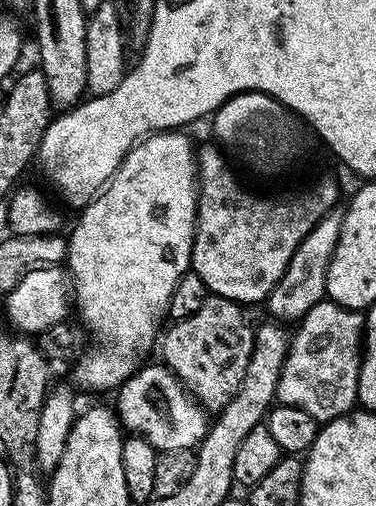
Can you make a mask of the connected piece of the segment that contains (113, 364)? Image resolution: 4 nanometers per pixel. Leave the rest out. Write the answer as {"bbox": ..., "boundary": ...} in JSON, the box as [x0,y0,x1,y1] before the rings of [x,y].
{"bbox":[66,131,198,390],"boundary":[[[156,131],[137,143],[135,147],[124,156],[124,161],[117,169],[112,180],[104,186],[102,192],[95,199],[83,206],[80,222],[76,225],[72,237],[67,238],[68,256],[66,258],[66,268],[70,274],[70,285],[74,290],[74,309],[80,312],[79,320],[85,330],[90,334],[90,344],[86,352],[75,362],[76,370],[72,377],[77,381],[75,384],[81,390],[84,389],[112,389],[115,390],[121,385],[131,373],[136,372],[141,364],[140,356],[151,347],[157,344],[158,334],[168,317],[170,307],[170,295],[174,295],[174,287],[178,287],[178,279],[182,279],[184,273],[189,272],[192,264],[192,240],[196,234],[196,194],[198,192],[198,174],[196,172],[196,162],[198,160],[197,150],[192,149],[192,141],[184,131]]]}

